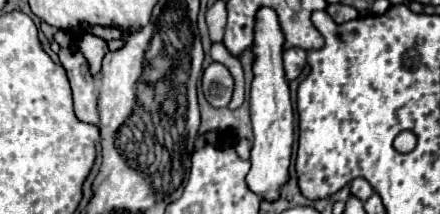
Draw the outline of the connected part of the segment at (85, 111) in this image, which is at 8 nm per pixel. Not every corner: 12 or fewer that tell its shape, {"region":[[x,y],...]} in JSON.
{"region":[[61,48],[75,114],[97,124],[95,78],[81,50]]}

